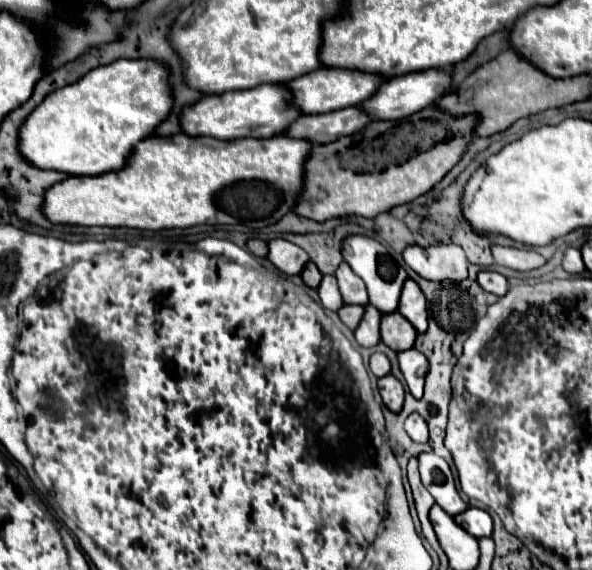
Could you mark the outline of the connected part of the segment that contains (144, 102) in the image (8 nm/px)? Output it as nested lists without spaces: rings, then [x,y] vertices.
[[[119,59],[111,65],[89,71],[77,83],[51,91],[19,127],[19,153],[37,169],[61,171],[71,177],[117,171],[127,161],[135,143],[149,137],[153,129],[169,115],[171,105],[173,99],[167,87],[165,65],[151,59]]]

